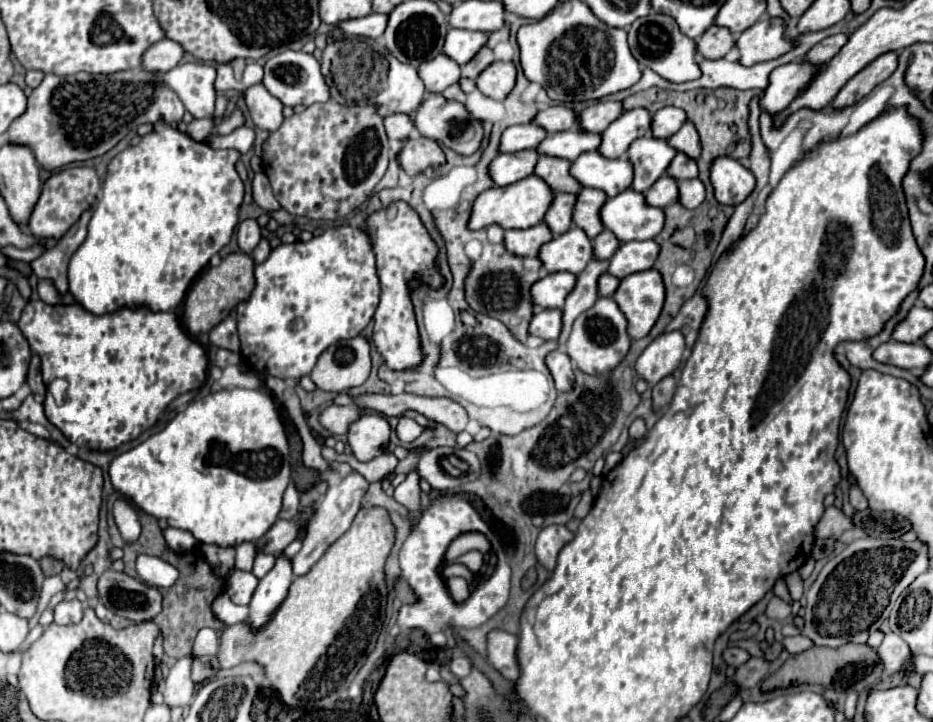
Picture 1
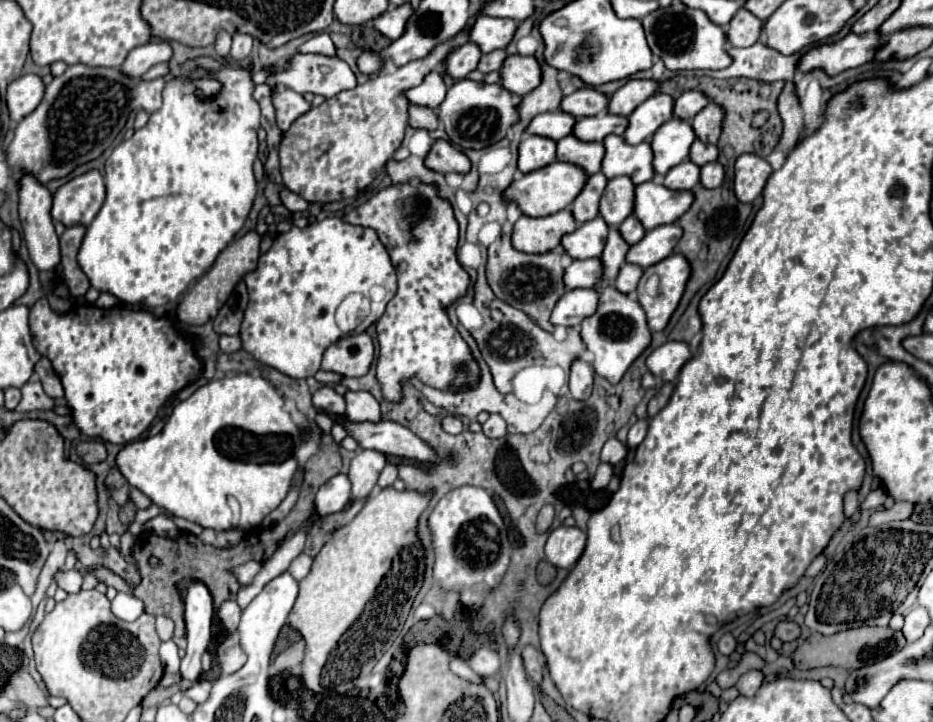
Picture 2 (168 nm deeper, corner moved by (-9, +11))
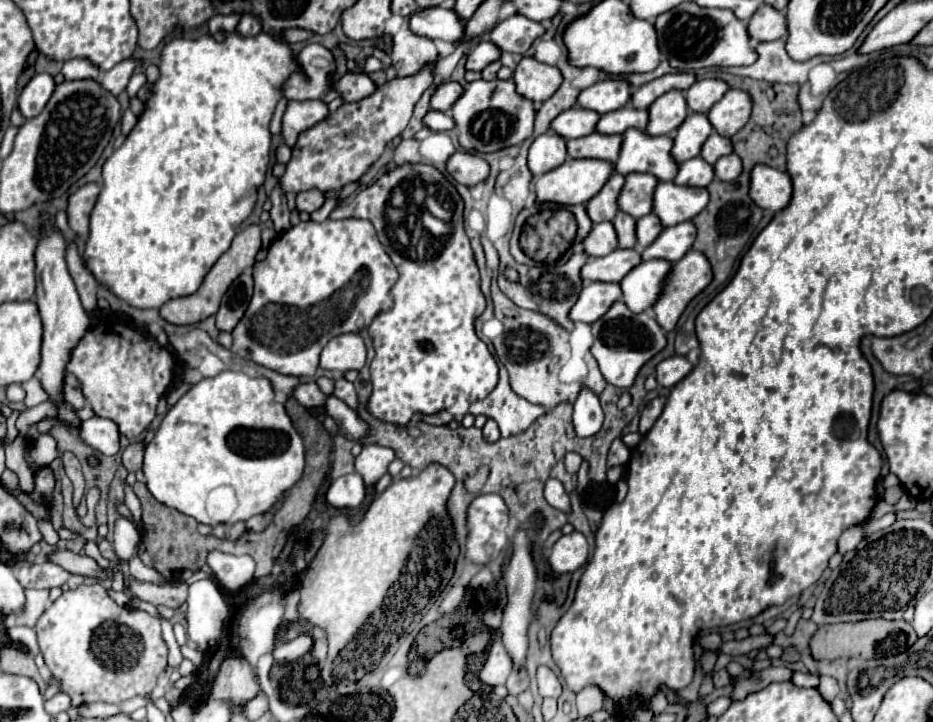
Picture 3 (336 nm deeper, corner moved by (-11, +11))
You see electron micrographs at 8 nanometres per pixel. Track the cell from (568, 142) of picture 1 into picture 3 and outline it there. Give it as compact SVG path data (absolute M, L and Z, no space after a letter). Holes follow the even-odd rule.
M622 107L622 109L602 115L602 119L596 125L596 131L604 133L604 135L614 135L614 133L624 133L630 127L646 129L646 125L648 125L648 111L646 109Z

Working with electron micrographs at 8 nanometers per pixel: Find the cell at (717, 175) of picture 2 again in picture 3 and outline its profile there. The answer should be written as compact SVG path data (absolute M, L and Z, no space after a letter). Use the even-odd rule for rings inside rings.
M736 153L726 155L726 157L720 157L716 161L716 165L714 165L714 171L716 171L716 177L720 181L734 181L734 179L738 179L738 175L742 173L740 157Z

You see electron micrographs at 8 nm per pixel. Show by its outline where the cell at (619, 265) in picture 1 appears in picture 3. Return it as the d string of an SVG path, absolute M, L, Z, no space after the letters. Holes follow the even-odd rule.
M692 221L678 223L676 227L666 227L660 233L660 237L642 251L642 259L644 261L666 259L666 261L676 263L686 255L694 239L696 239L696 227Z

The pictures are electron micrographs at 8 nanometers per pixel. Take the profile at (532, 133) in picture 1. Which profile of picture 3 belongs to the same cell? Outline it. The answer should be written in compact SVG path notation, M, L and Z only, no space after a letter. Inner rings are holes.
M572 107L564 113L560 113L554 121L552 121L552 129L562 135L564 139L576 139L576 137L586 137L590 133L594 133L596 123L600 121L600 113L584 109L584 107Z

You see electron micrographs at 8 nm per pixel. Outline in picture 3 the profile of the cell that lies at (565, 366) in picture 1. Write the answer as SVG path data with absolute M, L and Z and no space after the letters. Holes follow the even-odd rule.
M584 387L574 403L574 429L578 437L592 437L600 431L604 413L598 401L598 395Z

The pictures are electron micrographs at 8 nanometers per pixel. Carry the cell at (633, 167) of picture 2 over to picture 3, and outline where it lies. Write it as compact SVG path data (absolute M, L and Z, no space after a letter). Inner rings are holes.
M628 129L624 133L616 171L628 173L652 173L660 181L674 181L678 163L672 163L672 137L652 137L640 129Z

